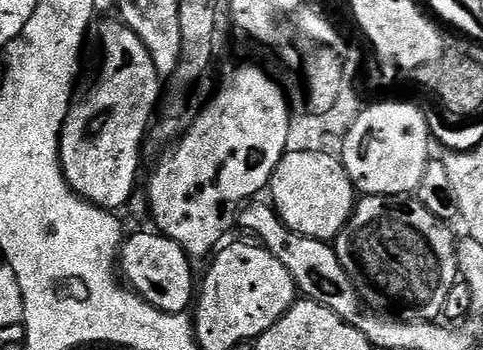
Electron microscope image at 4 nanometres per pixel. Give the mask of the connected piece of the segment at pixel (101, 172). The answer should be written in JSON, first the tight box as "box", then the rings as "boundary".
{"box":[62,17,160,209],"boundary":[[[106,17],[93,28],[92,39],[98,50],[98,76],[90,87],[90,92],[81,99],[75,98],[62,126],[62,171],[78,195],[94,202],[98,207],[119,209],[134,195],[134,186],[138,183],[138,166],[142,163],[142,138],[148,135],[148,126],[152,121],[154,106],[159,106],[158,82],[160,76],[144,41],[127,27],[125,23],[114,17]]]}

